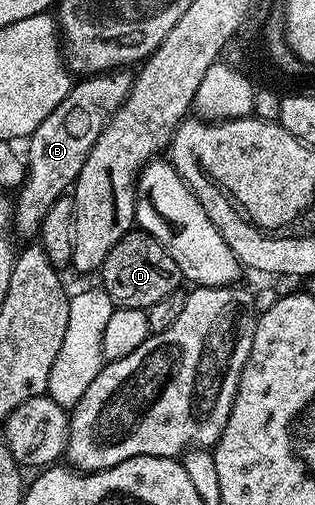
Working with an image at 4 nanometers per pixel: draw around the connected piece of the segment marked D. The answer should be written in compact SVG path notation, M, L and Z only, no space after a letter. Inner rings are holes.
M134 229L123 235L118 244L114 245L114 248L107 254L106 261L103 262L100 277L102 277L102 289L110 297L113 306L144 310L148 310L162 298L170 295L179 288L177 287L179 283L182 283L182 276L174 259L162 249L161 243L156 238L139 229Z

